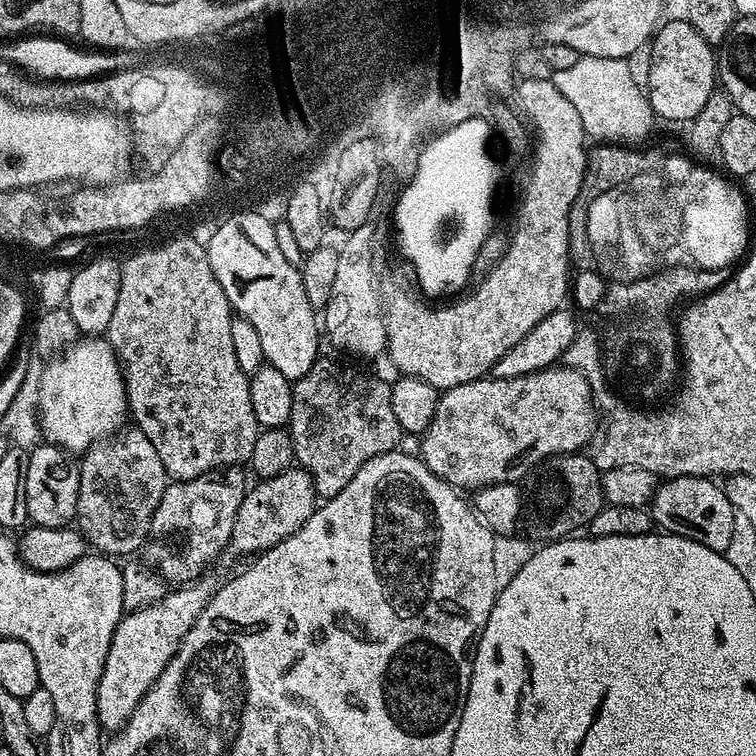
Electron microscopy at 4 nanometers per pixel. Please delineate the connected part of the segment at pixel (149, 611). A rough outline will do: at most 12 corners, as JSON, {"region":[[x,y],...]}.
{"region":[[208,578],[165,591],[114,630],[96,691],[116,734],[212,597]]}

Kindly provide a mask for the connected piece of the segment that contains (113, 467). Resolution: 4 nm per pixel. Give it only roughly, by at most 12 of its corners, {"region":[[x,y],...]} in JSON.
{"region":[[138,430],[78,464],[78,528],[97,553],[143,549],[170,483]]}

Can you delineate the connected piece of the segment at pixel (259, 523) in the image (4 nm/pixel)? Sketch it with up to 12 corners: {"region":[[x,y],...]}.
{"region":[[299,466],[240,498],[231,551],[263,554],[318,507]]}

